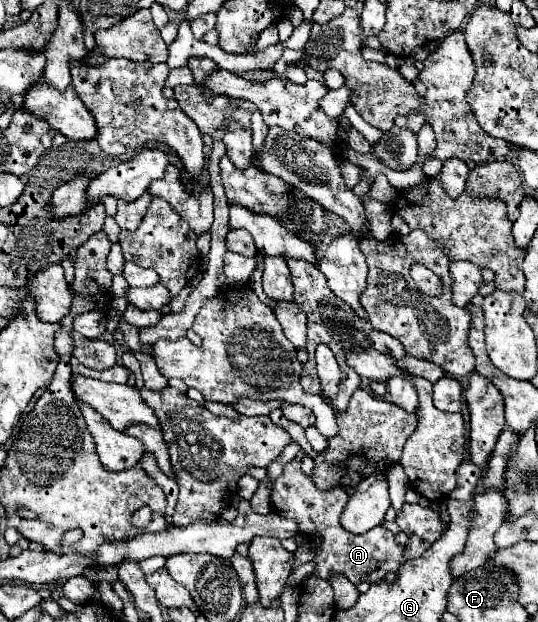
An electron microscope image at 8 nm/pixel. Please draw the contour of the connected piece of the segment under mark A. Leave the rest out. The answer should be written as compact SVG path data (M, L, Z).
M295 457L289 461L281 473L281 477L273 483L273 493L271 493L271 505L277 515L285 519L293 519L299 525L299 533L307 537L307 541L313 543L313 533L319 533L319 543L317 543L317 553L315 553L315 569L313 577L321 579L331 579L335 573L345 575L349 581L357 583L377 583L383 581L387 573L395 573L401 563L407 561L405 557L405 545L399 545L395 541L395 533L387 531L383 525L367 531L365 535L353 535L347 529L341 527L339 519L349 501L349 493L341 487L331 489L331 491L319 491L311 477L301 471L301 461Z

